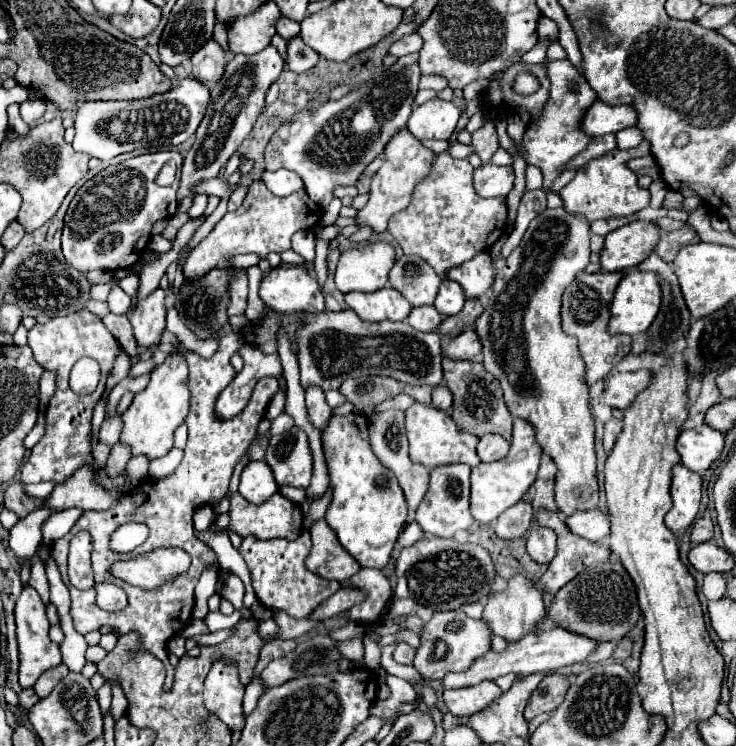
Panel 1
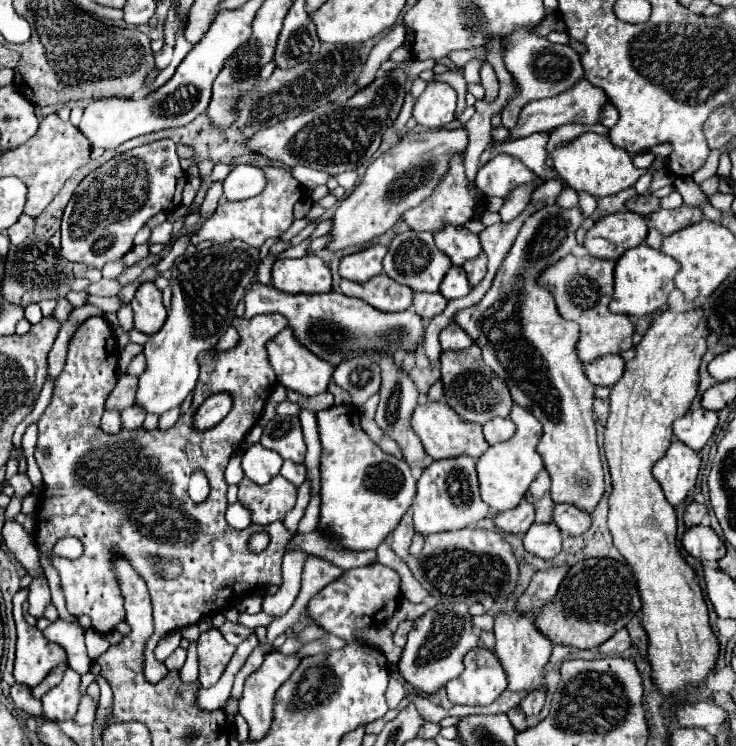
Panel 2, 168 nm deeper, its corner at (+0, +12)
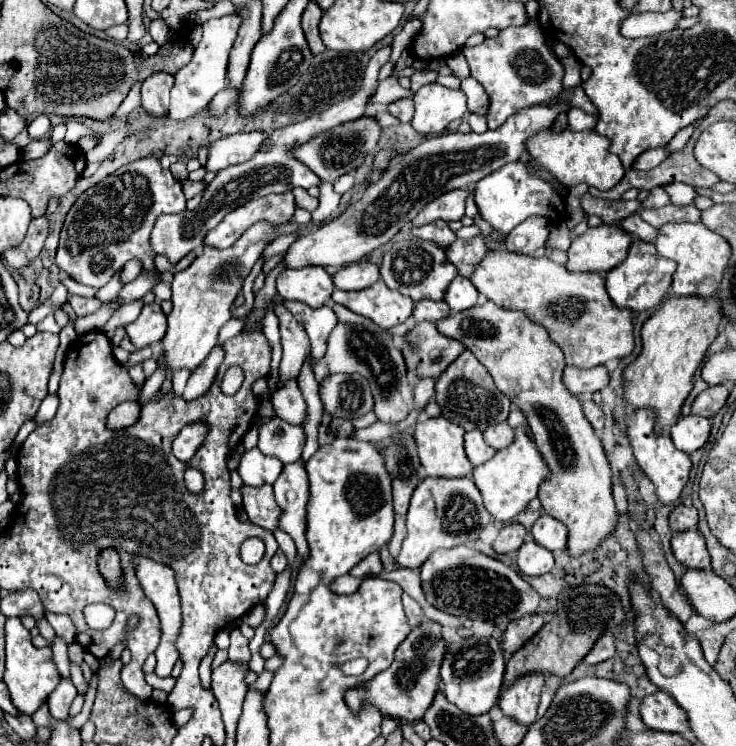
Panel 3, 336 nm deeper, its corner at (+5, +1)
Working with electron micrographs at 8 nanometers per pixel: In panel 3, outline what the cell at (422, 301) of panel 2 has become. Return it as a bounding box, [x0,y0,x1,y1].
[413,299,451,321]

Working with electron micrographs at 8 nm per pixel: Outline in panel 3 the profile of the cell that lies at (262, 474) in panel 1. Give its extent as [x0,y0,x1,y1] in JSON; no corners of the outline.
[237,447,283,487]

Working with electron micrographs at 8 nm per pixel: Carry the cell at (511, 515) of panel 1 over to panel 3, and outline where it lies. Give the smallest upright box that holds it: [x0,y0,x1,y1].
[493,525,525,553]

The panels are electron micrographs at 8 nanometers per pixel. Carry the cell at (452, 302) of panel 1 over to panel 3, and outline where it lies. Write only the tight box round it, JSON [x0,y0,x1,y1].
[445,275,479,311]

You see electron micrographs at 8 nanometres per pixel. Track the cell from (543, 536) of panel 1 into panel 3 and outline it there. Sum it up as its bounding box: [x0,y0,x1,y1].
[517,541,553,577]

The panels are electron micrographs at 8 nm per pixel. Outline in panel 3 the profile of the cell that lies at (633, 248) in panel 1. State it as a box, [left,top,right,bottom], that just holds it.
[567,225,631,273]

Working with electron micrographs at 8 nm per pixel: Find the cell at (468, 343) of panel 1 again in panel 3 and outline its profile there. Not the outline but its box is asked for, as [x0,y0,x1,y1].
[403,321,465,377]

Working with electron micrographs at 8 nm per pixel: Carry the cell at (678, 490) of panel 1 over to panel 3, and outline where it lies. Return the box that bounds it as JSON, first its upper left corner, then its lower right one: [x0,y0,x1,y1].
[627,409,691,503]

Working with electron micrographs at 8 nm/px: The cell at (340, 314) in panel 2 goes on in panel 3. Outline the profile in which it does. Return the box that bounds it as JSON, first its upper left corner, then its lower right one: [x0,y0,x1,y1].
[285,301,337,361]

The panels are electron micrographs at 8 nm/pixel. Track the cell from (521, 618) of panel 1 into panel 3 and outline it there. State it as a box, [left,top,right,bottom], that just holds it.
[499,675,545,725]

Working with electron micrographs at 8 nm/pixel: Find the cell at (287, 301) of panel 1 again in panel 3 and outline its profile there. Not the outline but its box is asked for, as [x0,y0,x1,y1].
[277,267,333,307]

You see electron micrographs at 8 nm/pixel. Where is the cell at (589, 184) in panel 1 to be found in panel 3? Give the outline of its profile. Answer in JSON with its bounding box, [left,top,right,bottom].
[525,129,625,191]

